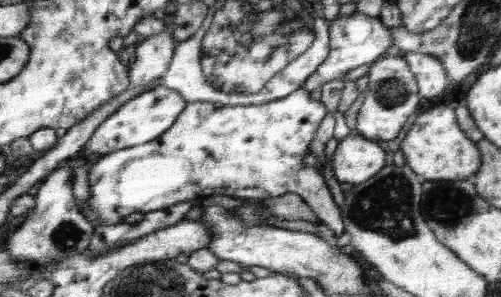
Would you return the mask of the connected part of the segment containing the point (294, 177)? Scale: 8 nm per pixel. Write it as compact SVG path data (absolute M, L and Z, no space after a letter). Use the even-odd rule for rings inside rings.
M302 88L294 93L290 93L288 97L279 98L264 104L254 104L248 106L222 106L216 108L214 103L208 101L196 101L186 105L186 114L182 114L182 118L178 118L178 122L174 123L174 130L167 130L166 134L162 133L162 138L155 138L153 141L145 142L141 145L136 145L130 148L114 151L105 155L97 156L90 163L88 172L89 182L89 199L87 203L80 207L81 212L88 219L89 223L94 226L100 225L116 225L122 222L132 212L148 213L152 210L166 209L167 206L177 205L178 202L190 201L191 199L202 199L212 194L228 195L236 198L263 200L266 198L274 198L275 196L282 196L286 192L295 192L302 200L310 206L315 212L315 215L323 224L334 232L334 240L339 238L345 231L344 219L341 217L341 211L330 193L324 178L318 174L314 168L308 168L302 165L302 162L309 154L309 146L313 142L314 135L317 129L320 128L321 122L328 116L328 108L322 101L313 100L310 97L310 91Z

